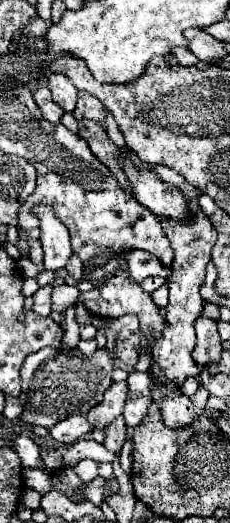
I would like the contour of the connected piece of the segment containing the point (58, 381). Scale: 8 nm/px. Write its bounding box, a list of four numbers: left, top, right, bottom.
[18,346,114,428]

